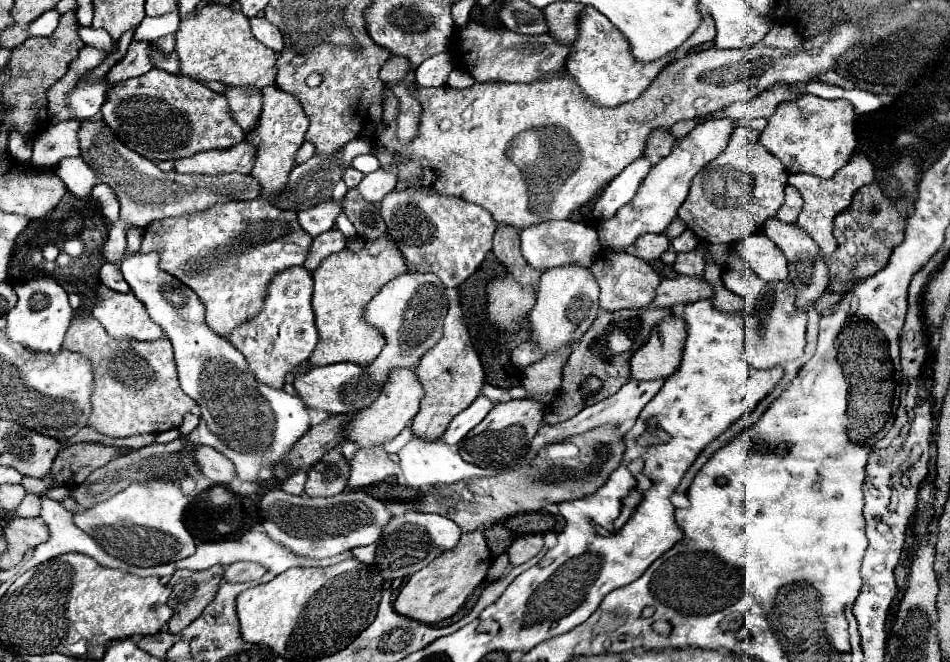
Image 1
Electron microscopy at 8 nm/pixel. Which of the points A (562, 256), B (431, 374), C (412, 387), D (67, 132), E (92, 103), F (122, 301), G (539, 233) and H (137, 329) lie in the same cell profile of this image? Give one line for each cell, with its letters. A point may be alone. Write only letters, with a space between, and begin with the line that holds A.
A G
B
C
D
E
F H

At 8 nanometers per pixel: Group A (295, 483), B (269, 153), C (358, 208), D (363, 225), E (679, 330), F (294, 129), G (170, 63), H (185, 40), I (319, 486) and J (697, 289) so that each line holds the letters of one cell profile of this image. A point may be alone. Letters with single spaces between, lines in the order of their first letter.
A
B F
C D
E
G
H
I
J

